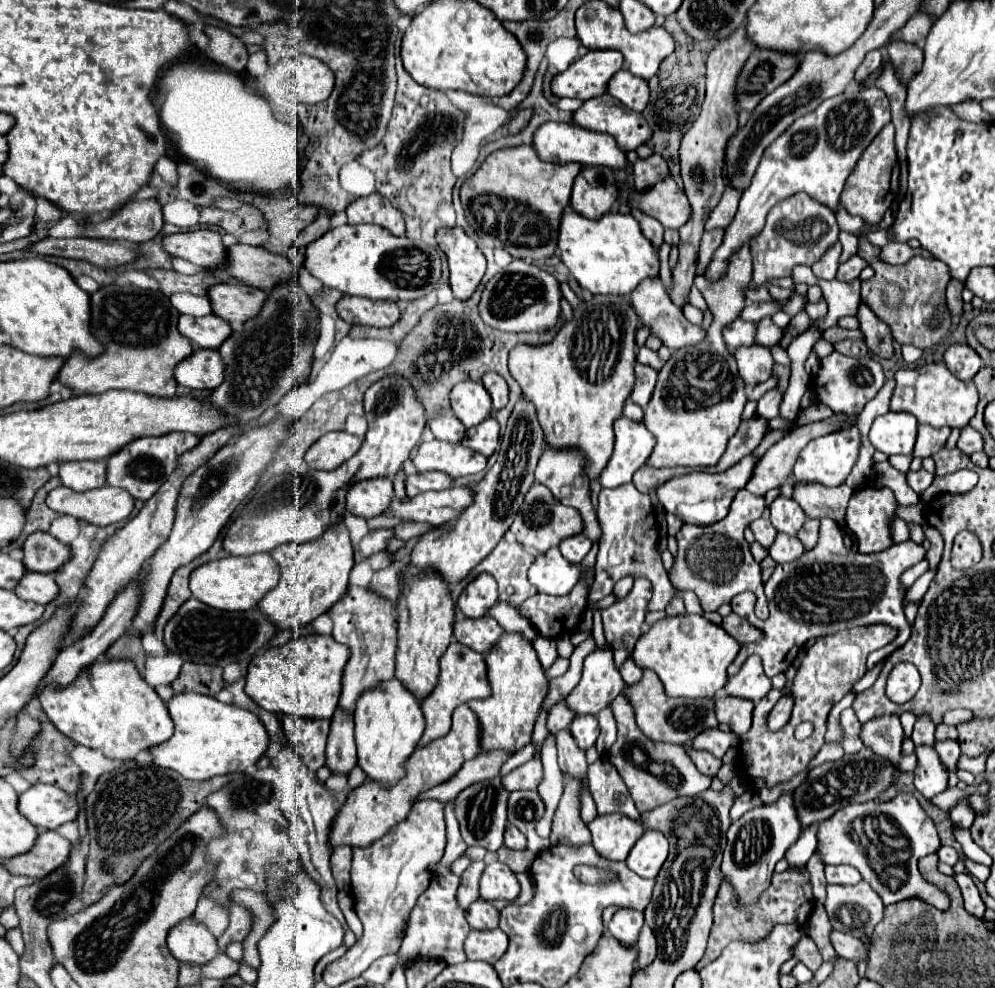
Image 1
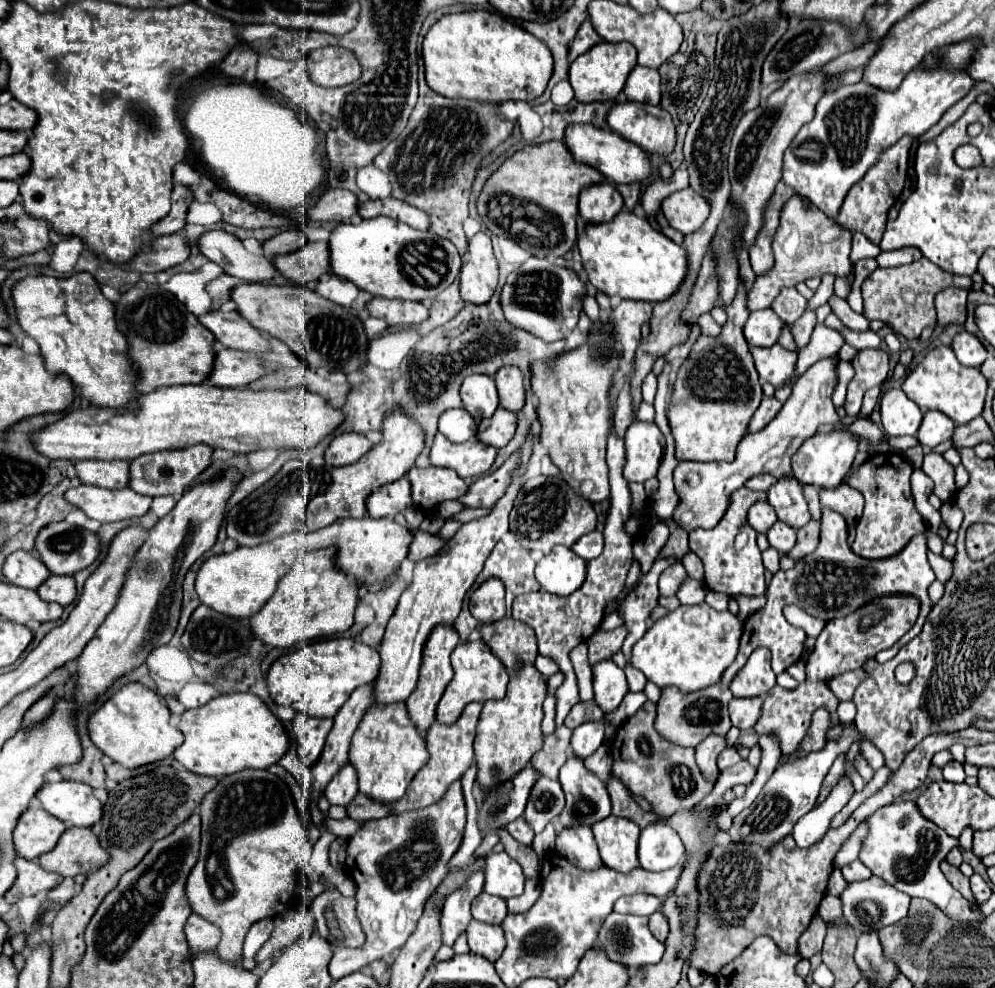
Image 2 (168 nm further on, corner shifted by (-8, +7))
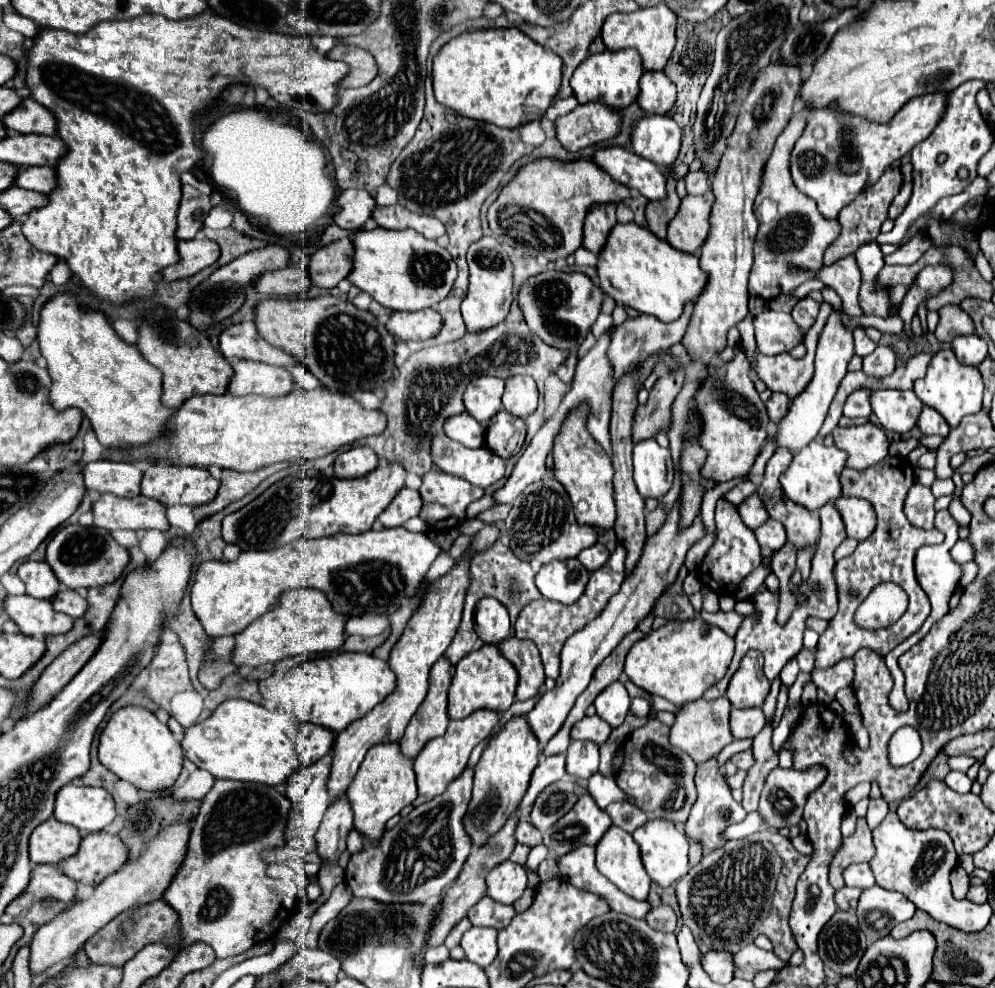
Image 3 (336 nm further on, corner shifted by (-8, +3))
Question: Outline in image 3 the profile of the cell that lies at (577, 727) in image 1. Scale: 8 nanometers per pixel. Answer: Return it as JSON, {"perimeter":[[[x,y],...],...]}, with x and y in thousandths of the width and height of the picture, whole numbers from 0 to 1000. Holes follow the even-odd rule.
{"perimeter":[[[577,749],[571,757],[569,781],[575,783],[577,787],[591,789],[601,779],[601,771],[603,771],[603,763],[599,751]]]}

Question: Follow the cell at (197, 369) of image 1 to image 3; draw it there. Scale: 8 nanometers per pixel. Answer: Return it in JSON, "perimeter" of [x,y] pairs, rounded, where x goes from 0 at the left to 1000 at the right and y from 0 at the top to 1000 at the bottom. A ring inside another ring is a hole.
{"perimeter":[[[255,364],[233,366],[233,383],[229,397],[235,401],[261,399],[261,401],[285,401],[295,393],[293,381],[281,372]]]}

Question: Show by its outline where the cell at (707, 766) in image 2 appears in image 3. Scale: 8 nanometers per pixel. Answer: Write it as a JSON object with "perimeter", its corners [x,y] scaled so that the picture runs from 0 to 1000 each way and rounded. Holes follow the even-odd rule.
{"perimeter":[[[714,767],[714,769],[702,773],[702,779],[699,779],[699,798],[702,798],[702,810],[695,816],[693,828],[689,832],[689,844],[693,848],[697,848],[699,852],[704,852],[708,860],[714,862],[714,860],[718,860],[720,856],[726,854],[724,842],[732,834],[738,834],[738,832],[748,830],[750,828],[750,820],[746,818],[746,814],[738,812],[735,799],[732,798],[728,786],[724,782],[720,767]]]}

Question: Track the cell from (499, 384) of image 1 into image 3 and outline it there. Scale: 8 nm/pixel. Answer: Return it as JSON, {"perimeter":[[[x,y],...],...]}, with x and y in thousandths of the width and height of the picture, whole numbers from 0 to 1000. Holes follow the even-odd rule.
{"perimeter":[[[513,381],[509,383],[509,393],[505,401],[505,411],[509,417],[521,423],[529,423],[541,411],[539,387],[531,381]]]}

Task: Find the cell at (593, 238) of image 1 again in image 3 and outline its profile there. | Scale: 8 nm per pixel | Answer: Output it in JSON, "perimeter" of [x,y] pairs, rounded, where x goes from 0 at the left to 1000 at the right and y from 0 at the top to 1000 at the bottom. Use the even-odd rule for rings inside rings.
{"perimeter":[[[637,225],[631,227],[619,227],[607,247],[607,251],[601,257],[601,289],[607,294],[607,298],[615,300],[619,308],[633,310],[645,318],[655,318],[665,326],[677,326],[691,304],[697,304],[706,291],[710,289],[710,277],[702,269],[702,257],[691,257],[675,251],[671,245],[657,239],[651,231],[641,229]]]}

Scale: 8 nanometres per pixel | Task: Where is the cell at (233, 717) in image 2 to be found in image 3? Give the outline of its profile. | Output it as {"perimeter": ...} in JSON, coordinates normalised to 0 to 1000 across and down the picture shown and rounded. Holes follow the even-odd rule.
{"perimeter":[[[233,706],[223,711],[205,731],[185,737],[183,759],[191,771],[195,771],[201,779],[211,781],[215,787],[277,796],[289,789],[302,777],[295,757],[297,741],[299,731],[293,727],[293,723],[283,719],[269,719],[261,713]]]}

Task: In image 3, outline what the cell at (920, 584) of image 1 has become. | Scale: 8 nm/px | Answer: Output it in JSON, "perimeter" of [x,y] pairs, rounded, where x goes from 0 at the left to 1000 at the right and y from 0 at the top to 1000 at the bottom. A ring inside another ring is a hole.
{"perimeter":[[[963,547],[963,549],[959,551],[959,555],[955,557],[955,561],[957,561],[959,569],[963,569],[963,571],[977,567],[977,555],[973,553],[971,547]]]}

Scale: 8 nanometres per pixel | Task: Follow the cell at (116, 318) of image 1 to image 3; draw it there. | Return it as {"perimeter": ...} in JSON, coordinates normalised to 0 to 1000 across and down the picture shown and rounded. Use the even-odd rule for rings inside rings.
{"perimeter":[[[157,310],[143,318],[139,328],[141,358],[163,377],[163,409],[179,413],[187,403],[197,399],[225,399],[233,381],[233,370],[219,358],[207,338],[181,324],[171,312]]]}

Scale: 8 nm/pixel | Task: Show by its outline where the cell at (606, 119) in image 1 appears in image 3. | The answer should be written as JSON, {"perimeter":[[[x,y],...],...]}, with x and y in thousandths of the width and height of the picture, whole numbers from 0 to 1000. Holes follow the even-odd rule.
{"perimeter":[[[647,115],[643,121],[637,123],[633,142],[639,156],[647,158],[663,170],[669,170],[681,160],[683,128],[671,115]]]}

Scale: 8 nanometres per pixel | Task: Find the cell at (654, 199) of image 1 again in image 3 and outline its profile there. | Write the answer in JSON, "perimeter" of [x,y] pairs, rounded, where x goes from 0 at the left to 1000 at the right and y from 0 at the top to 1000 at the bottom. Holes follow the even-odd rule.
{"perimeter":[[[712,192],[704,198],[689,198],[683,204],[679,219],[671,225],[671,245],[685,255],[702,255],[712,239],[712,219],[718,198]]]}

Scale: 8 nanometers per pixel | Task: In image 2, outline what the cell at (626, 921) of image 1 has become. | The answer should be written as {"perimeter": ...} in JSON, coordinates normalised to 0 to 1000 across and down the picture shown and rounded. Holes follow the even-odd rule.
{"perimeter":[[[621,923],[611,925],[611,929],[607,931],[607,937],[603,937],[603,941],[601,941],[597,960],[611,966],[611,970],[615,970],[615,974],[623,974],[623,976],[631,978],[631,982],[639,982],[639,980],[651,978],[651,976],[661,976],[669,962],[667,953],[661,953],[655,947],[655,943],[651,941],[649,927],[629,927],[629,925],[621,925]]]}

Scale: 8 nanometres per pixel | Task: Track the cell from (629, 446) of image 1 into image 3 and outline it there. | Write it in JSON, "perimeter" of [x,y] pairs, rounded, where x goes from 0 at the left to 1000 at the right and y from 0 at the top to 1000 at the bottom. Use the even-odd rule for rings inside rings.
{"perimeter":[[[657,443],[637,451],[637,490],[647,504],[665,504],[675,494],[677,472],[673,455],[665,453]]]}

